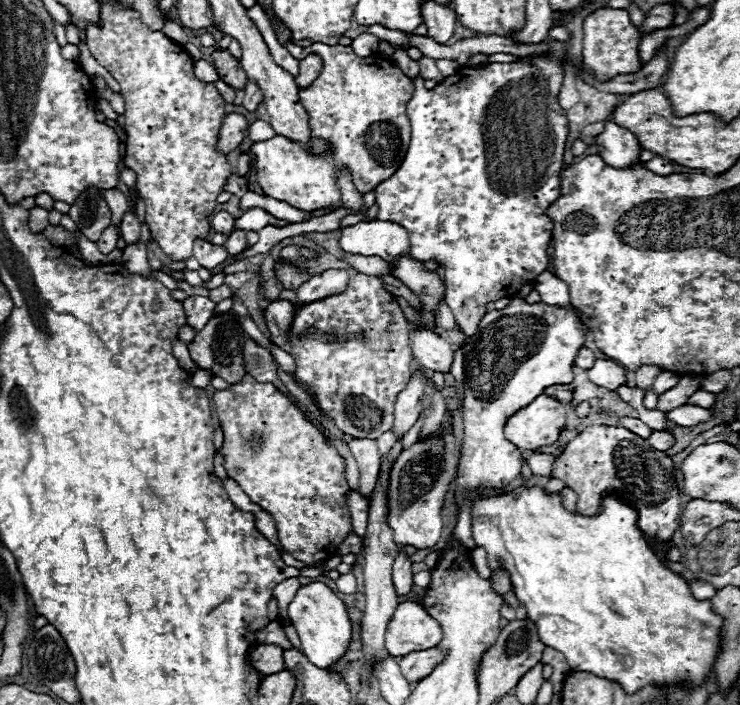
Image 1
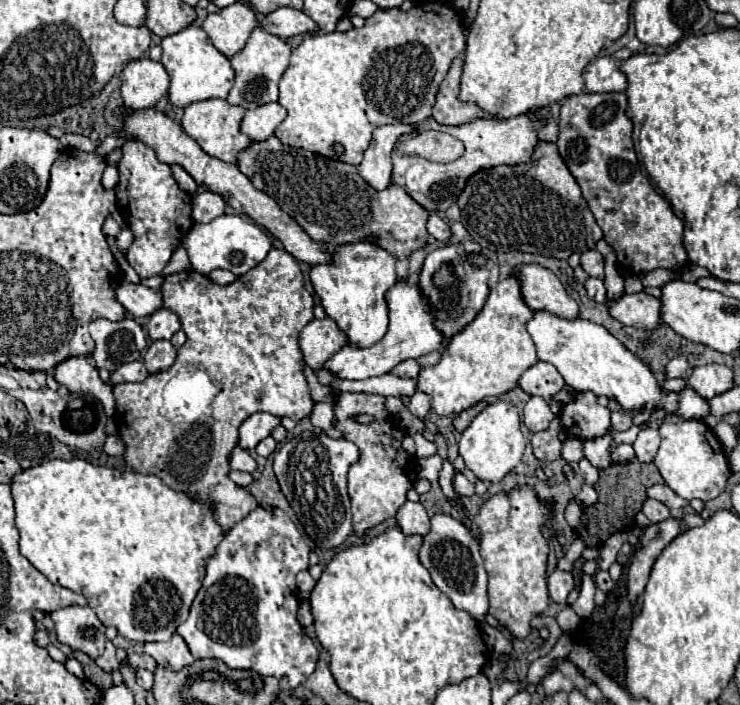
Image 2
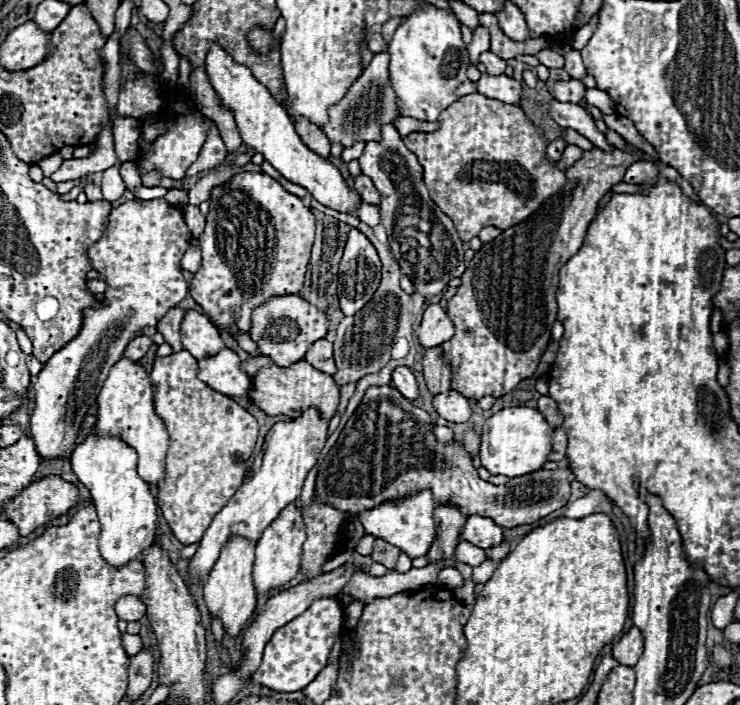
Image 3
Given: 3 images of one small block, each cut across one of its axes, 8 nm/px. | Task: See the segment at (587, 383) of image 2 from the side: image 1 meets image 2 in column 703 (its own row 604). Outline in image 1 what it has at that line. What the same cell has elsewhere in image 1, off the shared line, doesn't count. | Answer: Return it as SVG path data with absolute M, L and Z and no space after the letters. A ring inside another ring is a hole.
M410 600L396 606L384 634L384 648L394 658L412 650L434 648L442 640L440 624L426 614L426 610Z

